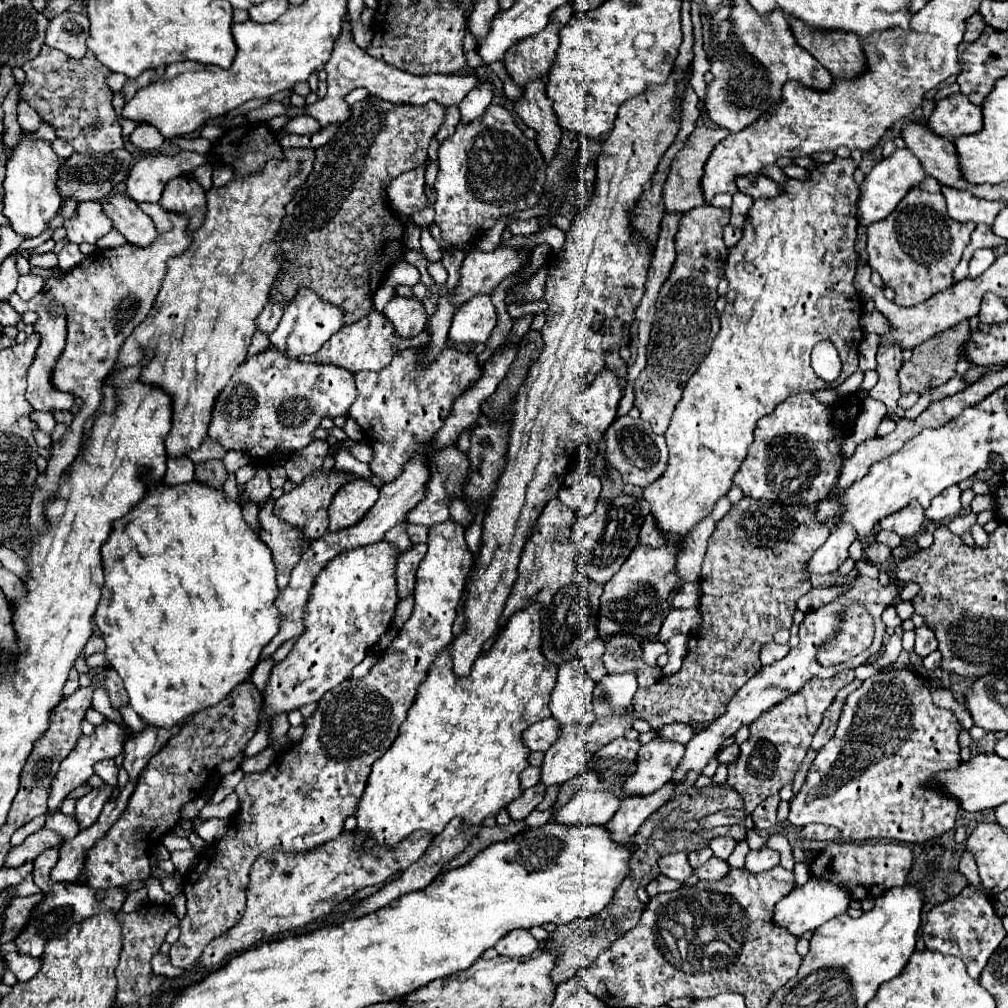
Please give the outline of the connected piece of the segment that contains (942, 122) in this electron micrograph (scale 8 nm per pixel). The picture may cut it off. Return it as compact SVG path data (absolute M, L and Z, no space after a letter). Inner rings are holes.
M954 93L938 101L928 119L928 127L948 141L956 141L962 135L980 133L980 129L984 127L982 109L972 105L966 95Z

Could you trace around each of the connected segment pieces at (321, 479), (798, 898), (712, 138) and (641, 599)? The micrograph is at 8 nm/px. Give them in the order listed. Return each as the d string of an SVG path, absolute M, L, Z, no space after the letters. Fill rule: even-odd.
M320 469L318 473L314 473L314 477L308 477L302 485L298 485L294 491L284 493L280 499L276 499L274 503L274 515L278 515L280 521L292 525L294 529L300 529L300 533L306 539L318 539L328 531L328 503L332 501L334 493L340 489L342 483L350 481L352 477L346 473L334 473L330 471L328 475Z
M810 877L806 885L796 887L782 901L778 901L776 911L774 911L774 919L776 919L778 925L790 929L790 933L800 937L804 931L814 931L820 925L824 925L826 921L830 921L832 917L846 913L850 901L852 901L852 893L844 885L832 883L832 881L826 881L826 879Z
M696 125L694 133L686 139L688 145L682 151L678 151L678 155L674 157L674 161L670 165L668 179L662 187L662 201L664 201L666 213L682 213L682 211L690 211L694 207L704 205L704 197L700 193L700 179L702 179L702 173L704 173L704 163L710 157L710 151L726 135L728 135L726 129L710 129L706 125Z
M636 545L626 563L622 563L620 571L604 585L604 593L600 597L600 613L598 613L598 637L610 637L616 633L636 633L636 635L658 635L662 621L666 619L666 613L670 611L670 605L666 601L672 587L678 583L676 571L676 557L666 547L646 547Z

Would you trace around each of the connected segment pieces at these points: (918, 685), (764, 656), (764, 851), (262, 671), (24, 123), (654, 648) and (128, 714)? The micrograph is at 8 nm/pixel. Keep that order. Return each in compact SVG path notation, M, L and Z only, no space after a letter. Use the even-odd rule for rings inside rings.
M884 667L848 695L838 719L834 737L818 751L806 783L790 801L790 823L796 827L808 823L834 825L844 841L892 839L900 843L924 843L954 829L958 801L930 787L936 773L958 769L962 765L958 735L962 731L954 711L936 707L932 691L944 689L940 681L930 681L912 669Z
M772 641L772 643L766 643L764 649L762 649L762 653L760 653L760 661L762 661L762 665L772 665L774 661L786 657L788 651L790 651L788 643L786 643L786 645L778 645L778 643L774 643L774 641Z
M762 847L758 851L750 851L746 855L746 869L750 873L762 873L762 871L768 871L772 867L776 867L780 863L780 853L778 851L772 851L768 847Z
M270 657L267 660L260 661L252 672L250 680L256 685L261 694L264 692L273 665L273 659Z
M20 101L18 105L18 123L26 133L34 133L40 127L40 117L26 105L26 101Z
M642 641L642 661L646 663L646 665L654 665L654 669L658 669L660 673L662 673L662 667L658 667L658 663L656 663L656 659L658 659L658 655L662 655L662 653L666 653L666 647L662 645L662 643L652 643L652 641Z
M128 705L126 709L122 709L120 713L122 713L124 723L132 729L132 733L140 733L140 731L146 727L146 723L144 723L136 713L134 713L134 709L130 709L130 705Z

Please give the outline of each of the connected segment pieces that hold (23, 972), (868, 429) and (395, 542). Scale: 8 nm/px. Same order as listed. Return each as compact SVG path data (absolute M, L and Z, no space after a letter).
M6 953L4 959L8 961L18 981L30 981L40 971L40 965L42 965L40 957L26 957L20 953Z
M868 397L862 403L862 413L858 413L858 421L854 425L854 431L846 439L846 457L850 457L854 453L858 443L862 443L866 439L872 439L876 435L878 425L886 415L888 415L888 409L882 401L876 401L872 397Z
M402 523L402 525L396 525L394 529L390 529L390 531L384 535L384 541L390 543L392 547L396 547L400 553L406 551L406 549L412 545L410 537L408 537L406 531L404 531L404 523Z

